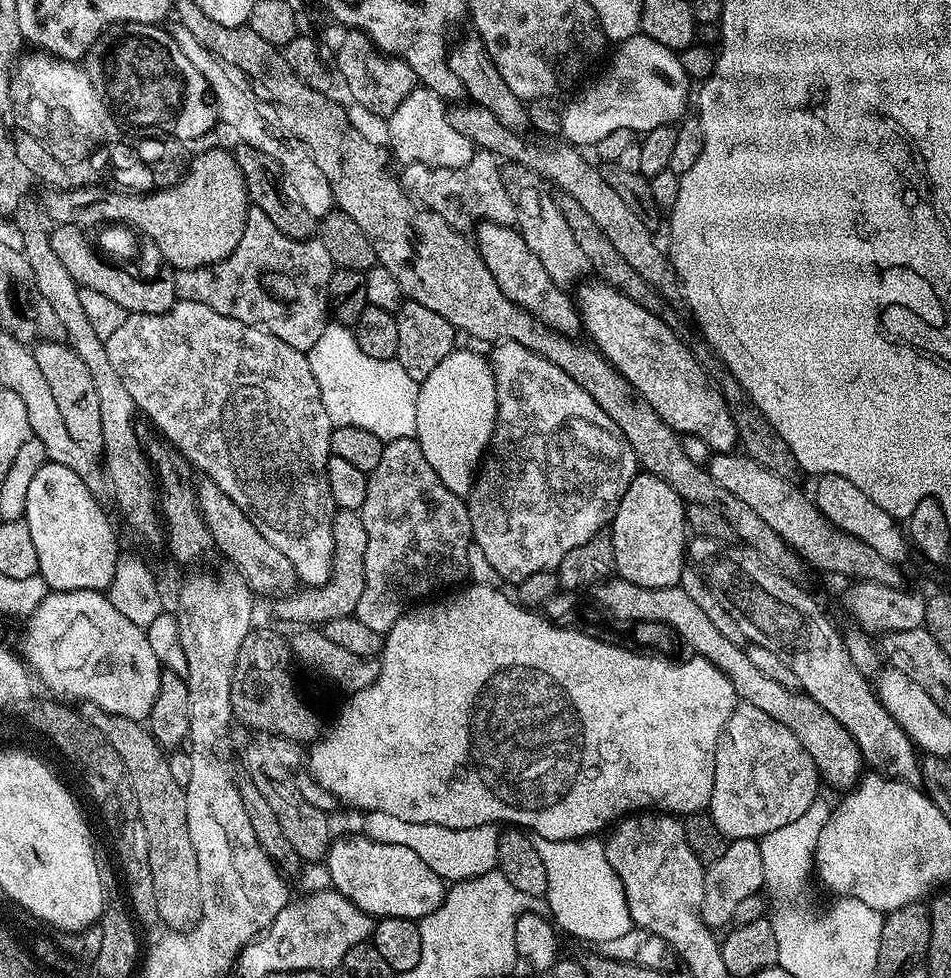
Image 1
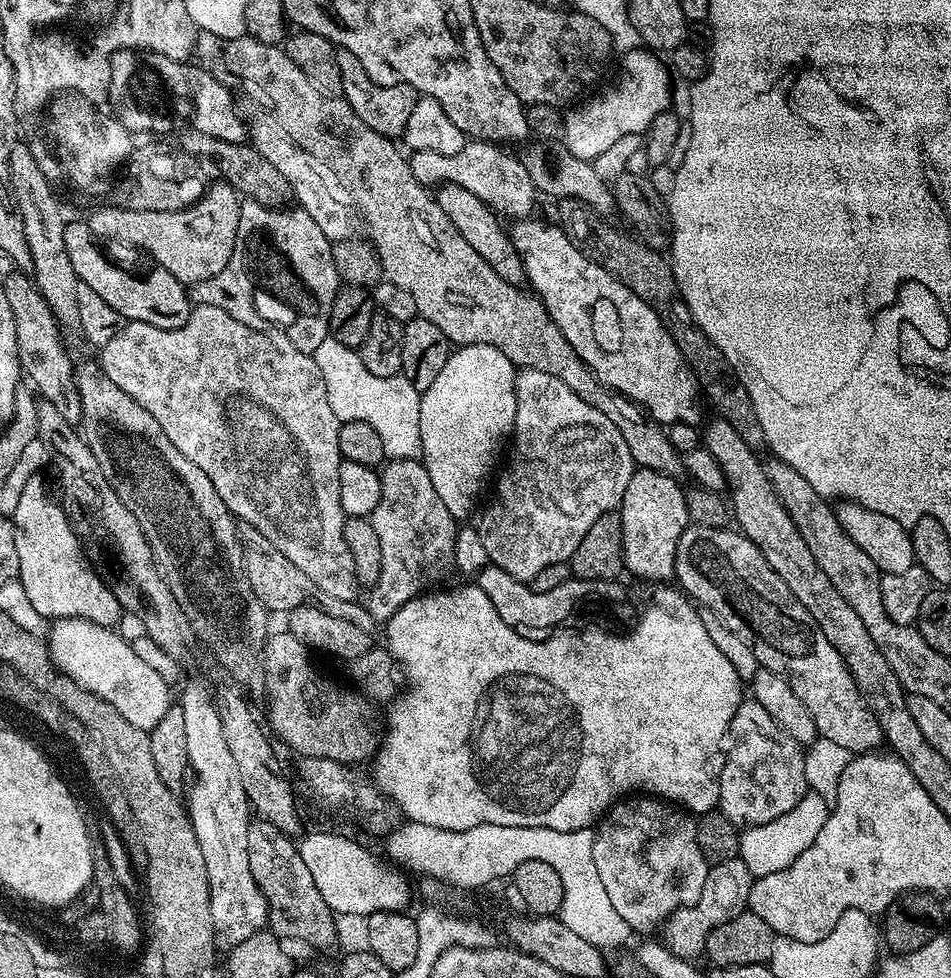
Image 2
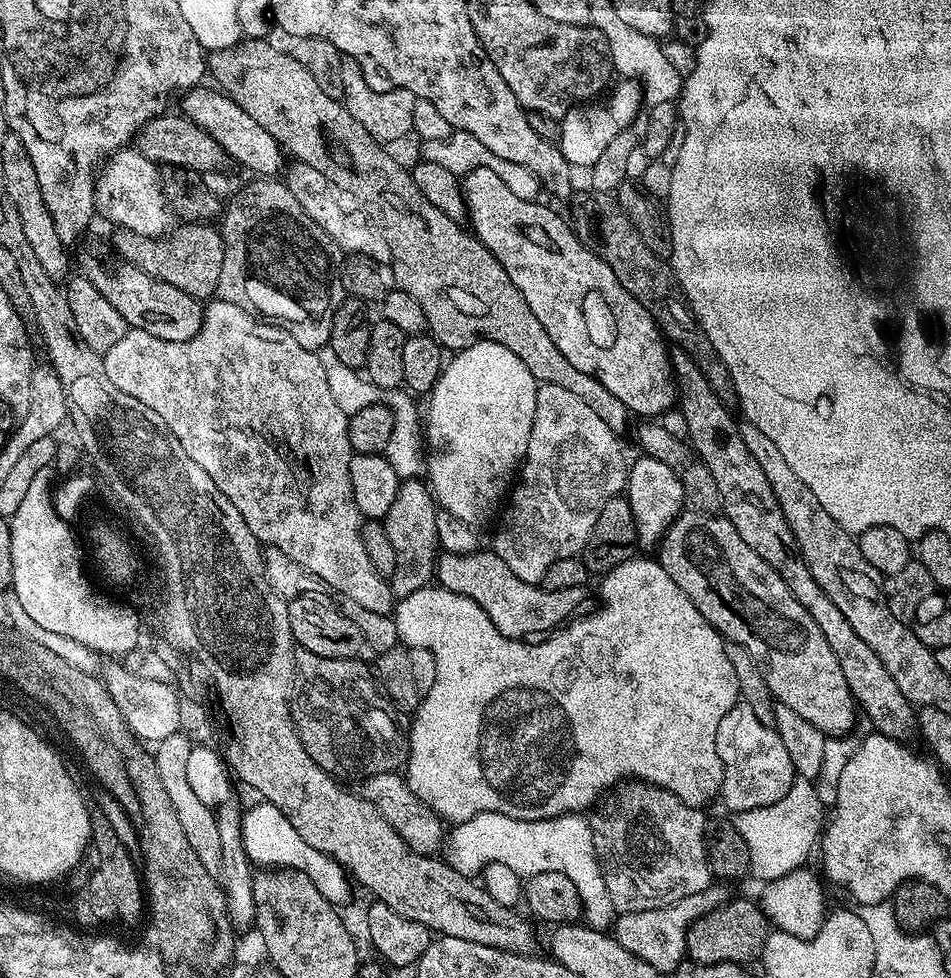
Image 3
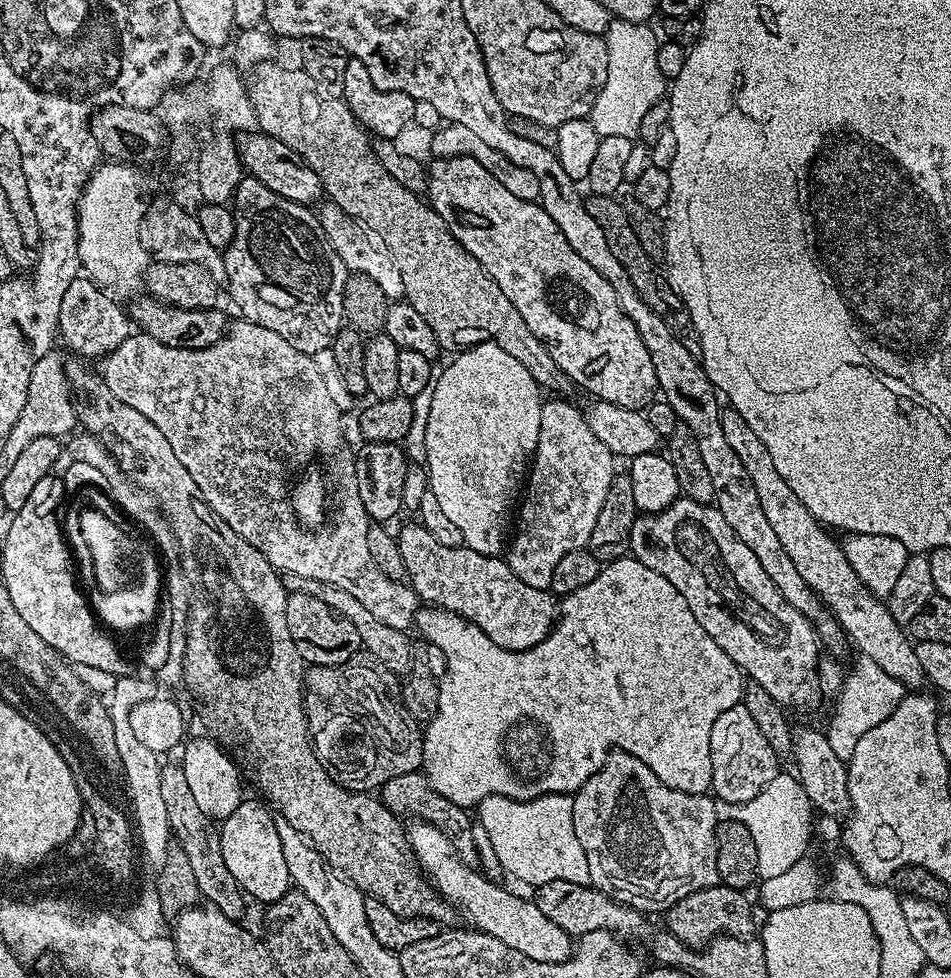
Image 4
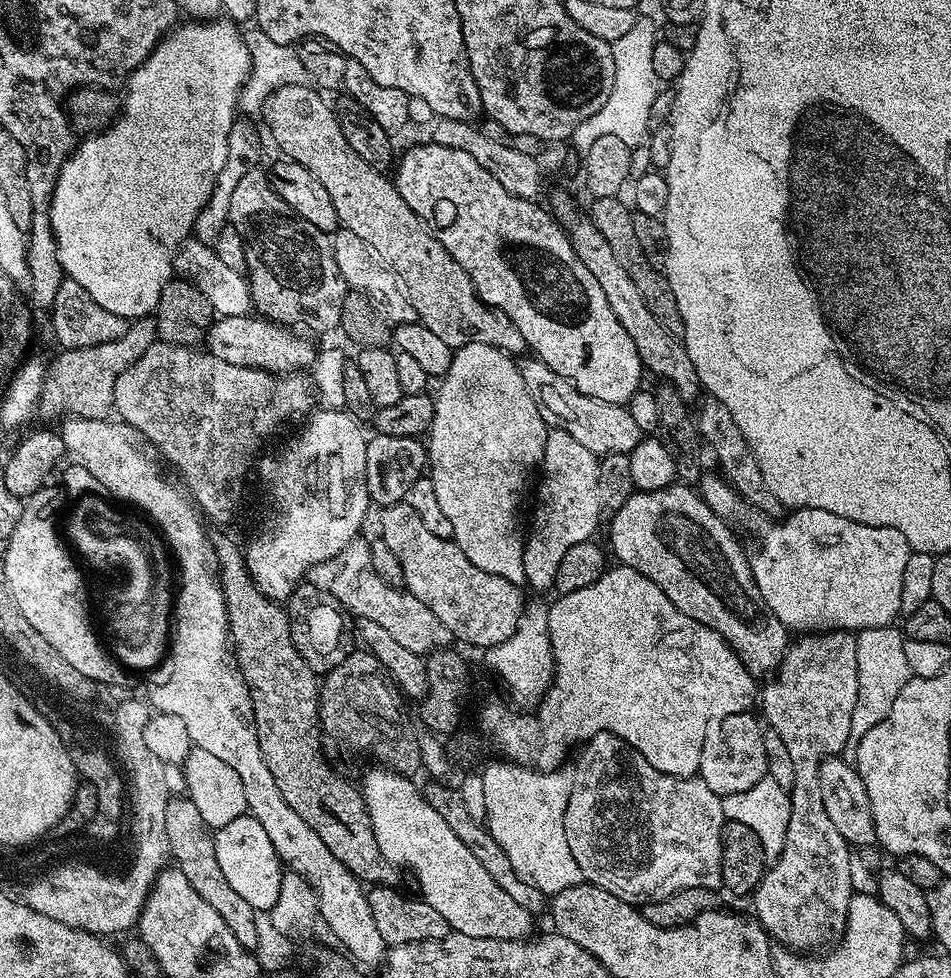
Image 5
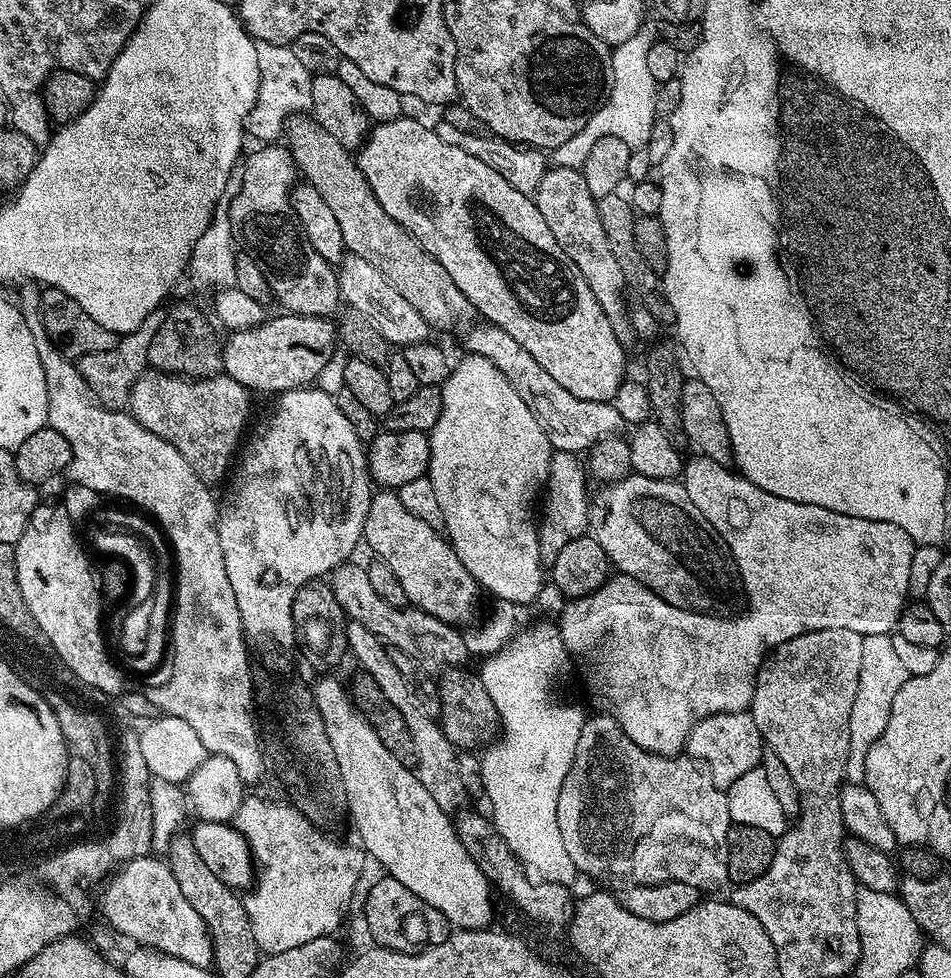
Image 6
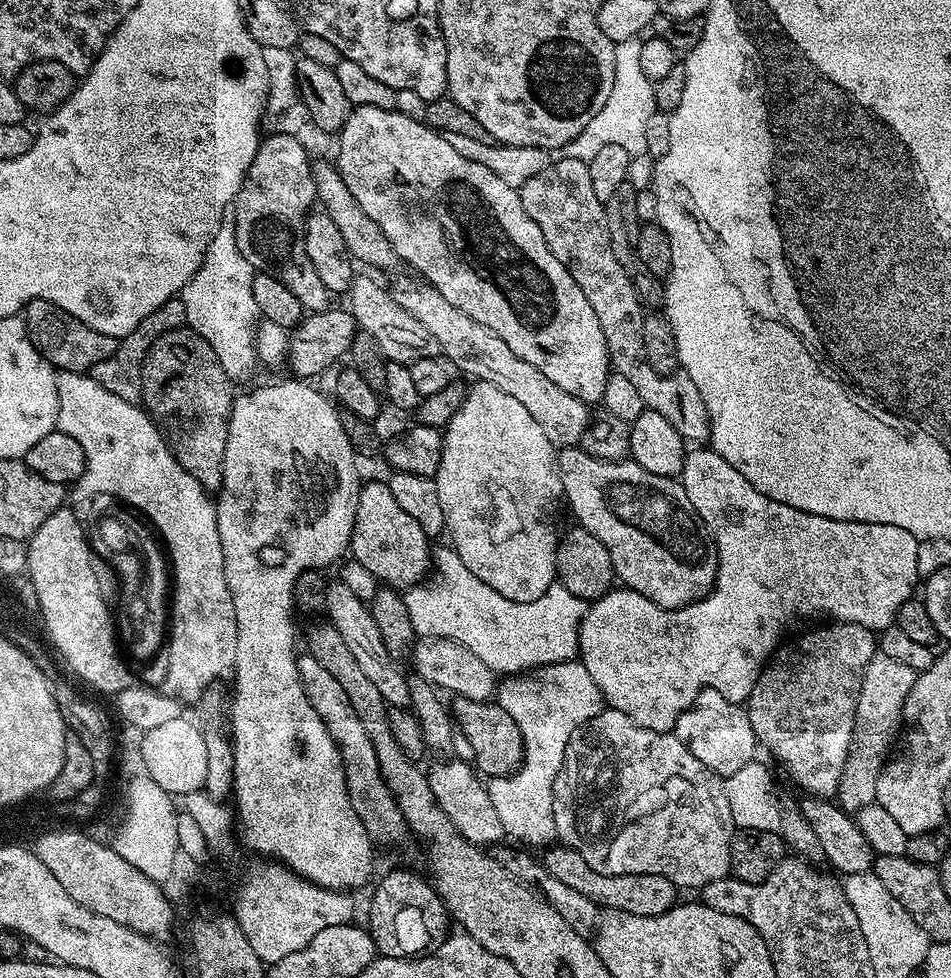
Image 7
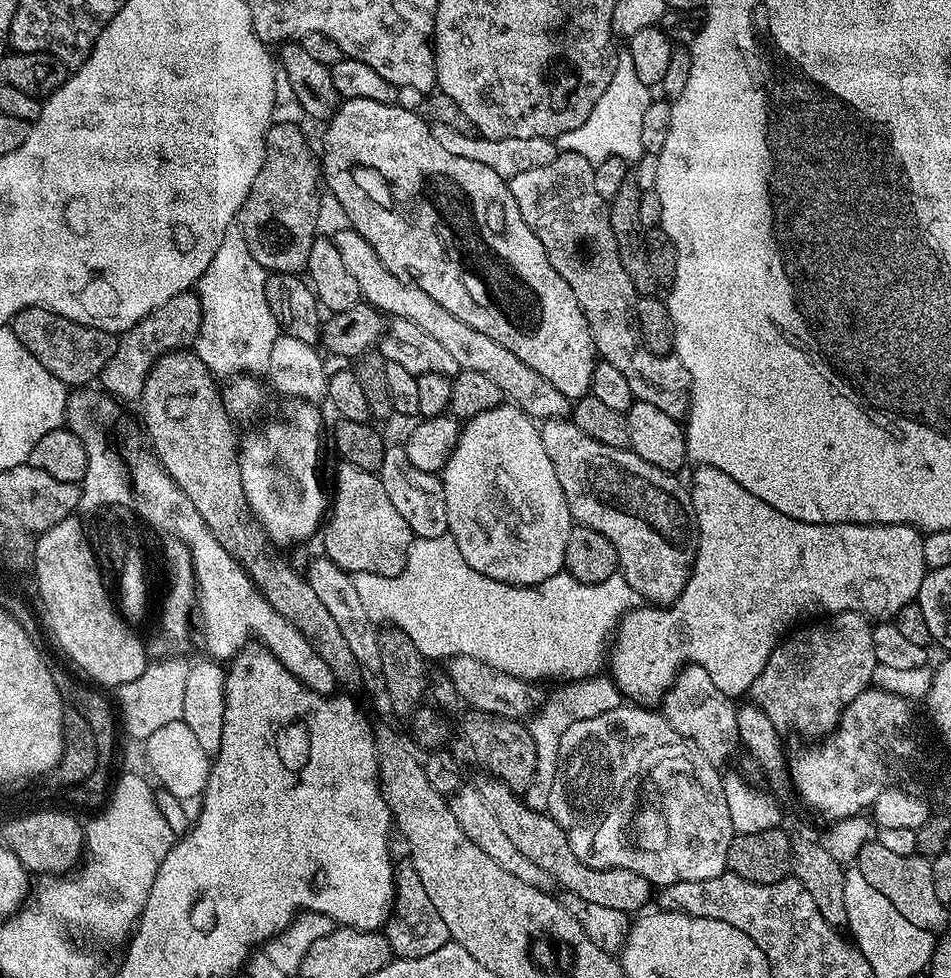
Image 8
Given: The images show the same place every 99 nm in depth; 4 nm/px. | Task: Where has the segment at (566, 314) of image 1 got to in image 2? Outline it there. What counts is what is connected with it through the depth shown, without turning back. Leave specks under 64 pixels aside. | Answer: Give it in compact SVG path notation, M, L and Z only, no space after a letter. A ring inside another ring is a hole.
M443 183L437 187L434 195L442 209L442 214L446 214L446 218L450 218L450 222L454 222L458 234L462 234L462 238L466 238L466 243L477 254L482 254L482 258L486 258L486 262L490 262L490 270L494 270L494 274L506 278L506 282L517 286L525 283L524 262L512 244L509 229L500 225L501 217L493 212L486 202L482 202L482 198L478 198L478 194L473 194L456 183Z

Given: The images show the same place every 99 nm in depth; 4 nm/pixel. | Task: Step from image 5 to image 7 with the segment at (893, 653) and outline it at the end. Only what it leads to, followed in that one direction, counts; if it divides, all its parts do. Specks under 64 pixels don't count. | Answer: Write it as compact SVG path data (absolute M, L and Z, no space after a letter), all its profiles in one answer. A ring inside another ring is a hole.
M879 652L872 656L869 665L866 666L862 690L859 691L858 708L855 710L851 749L836 795L837 804L848 815L857 815L864 807L876 801L880 769L886 762L890 740L897 732L898 726L900 727L905 700L913 689L917 675L912 667Z

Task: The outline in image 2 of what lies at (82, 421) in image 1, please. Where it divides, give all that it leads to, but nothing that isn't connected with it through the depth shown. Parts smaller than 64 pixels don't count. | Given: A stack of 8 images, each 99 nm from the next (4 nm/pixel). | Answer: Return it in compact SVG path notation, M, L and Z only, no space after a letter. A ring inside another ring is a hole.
M19 270L11 271L2 277L2 283L5 286L5 296L10 304L10 311L14 316L20 371L27 379L28 376L32 379L31 387L47 403L58 406L66 422L74 426L79 425L82 402L76 385L76 369L73 357L68 357L68 352L60 341L61 327L53 316L50 306L46 304L46 299L36 289L33 277Z

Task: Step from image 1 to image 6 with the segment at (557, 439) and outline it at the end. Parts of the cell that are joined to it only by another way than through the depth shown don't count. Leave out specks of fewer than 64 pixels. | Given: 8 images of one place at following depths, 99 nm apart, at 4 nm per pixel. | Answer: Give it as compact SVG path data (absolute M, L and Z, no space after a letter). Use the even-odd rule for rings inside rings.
M553 451L548 483L542 496L542 515L538 520L540 529L540 558L551 566L558 558L558 550L574 538L585 535L588 527L588 506L590 503L590 477L581 457L574 452ZM548 491L548 493L546 493ZM545 495L545 496L544 496Z

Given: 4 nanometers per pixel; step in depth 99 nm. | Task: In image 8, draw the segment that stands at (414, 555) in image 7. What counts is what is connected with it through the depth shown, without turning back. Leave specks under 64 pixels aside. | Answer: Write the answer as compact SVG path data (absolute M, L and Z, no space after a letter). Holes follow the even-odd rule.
M343 462L337 465L336 493L331 493L330 515L322 528L323 555L349 574L402 574L408 548L414 539L410 526L406 526L402 514L398 514L390 503L390 497L386 495L377 473L358 470L358 466Z

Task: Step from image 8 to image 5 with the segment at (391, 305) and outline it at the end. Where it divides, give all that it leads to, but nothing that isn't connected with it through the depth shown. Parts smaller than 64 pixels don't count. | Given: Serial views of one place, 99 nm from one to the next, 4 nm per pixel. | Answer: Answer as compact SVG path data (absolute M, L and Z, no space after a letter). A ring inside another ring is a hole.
M535 358L527 359L524 361L521 359L518 367L522 374L522 382L526 382L530 398L534 398L534 402L545 417L552 419L553 416L565 432L577 439L580 445L586 446L586 450L595 452L597 457L601 457L608 456L611 452L630 453L634 450L634 446L638 446L642 434L634 418L630 418L625 405L590 398L579 392L569 380L562 378L562 374L547 368L542 361Z

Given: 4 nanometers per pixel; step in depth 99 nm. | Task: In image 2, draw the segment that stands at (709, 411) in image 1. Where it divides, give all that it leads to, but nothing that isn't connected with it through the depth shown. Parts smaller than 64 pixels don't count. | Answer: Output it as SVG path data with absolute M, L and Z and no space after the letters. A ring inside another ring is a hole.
M520 218L513 223L516 225L511 225L510 235L512 244L524 262L524 274L527 283L529 285L532 283L530 285L531 291L542 301L545 310L550 314L550 318L558 326L558 330L562 330L566 342L570 342L570 346L574 346L574 354L578 354L578 358L582 358L582 362L594 373L597 380L601 380L605 386L614 389L615 392L623 392L629 400L635 402L643 411L647 412L657 424L667 426L669 424L677 424L678 422L686 422L687 424L699 425L701 423L700 400L702 404L700 385L696 382L696 375L693 374L692 368L682 358L682 350L678 350L678 346L674 346L674 338L670 338L666 326L662 326L658 314L654 314L654 310L650 306L646 306L646 302L642 302L642 298L638 298L638 294L631 292L617 276L612 275L612 273L606 271L602 266L598 266L585 252L581 252L573 244L572 239L568 237L567 232L560 227L559 223L543 224L542 221L536 219Z

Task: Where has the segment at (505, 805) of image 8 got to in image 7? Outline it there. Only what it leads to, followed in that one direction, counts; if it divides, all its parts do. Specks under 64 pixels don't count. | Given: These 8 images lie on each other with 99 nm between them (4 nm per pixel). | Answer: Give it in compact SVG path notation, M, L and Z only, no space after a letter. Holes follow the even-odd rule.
M552 846L542 856L542 863L546 870L564 882L571 889L578 890L583 897L594 902L600 910L613 908L622 910L626 914L638 914L639 916L657 916L666 914L675 908L678 903L678 889L674 882L662 878L658 874L598 874L584 861L582 854L567 846Z

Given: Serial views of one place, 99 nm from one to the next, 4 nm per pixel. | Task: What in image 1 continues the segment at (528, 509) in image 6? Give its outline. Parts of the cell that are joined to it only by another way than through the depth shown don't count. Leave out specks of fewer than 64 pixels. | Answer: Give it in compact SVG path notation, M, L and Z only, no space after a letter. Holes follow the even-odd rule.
M453 350L449 356L442 358L434 370L430 370L427 378L419 381L418 402L416 403L416 434L422 454L426 454L426 462L434 466L434 474L442 480L442 486L453 492L455 496L464 498L472 490L476 481L476 473L489 451L492 432L496 428L496 383L491 363L484 360L476 352L460 352Z

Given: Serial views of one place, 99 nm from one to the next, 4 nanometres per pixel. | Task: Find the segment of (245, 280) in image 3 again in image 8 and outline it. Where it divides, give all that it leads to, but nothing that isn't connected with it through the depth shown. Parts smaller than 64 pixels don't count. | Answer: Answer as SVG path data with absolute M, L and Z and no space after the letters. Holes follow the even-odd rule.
M273 123L264 140L264 165L262 170L258 170L258 178L254 178L250 186L250 194L246 194L246 202L240 207L238 223L242 230L242 238L246 238L246 246L250 249L250 254L254 254L254 262L267 268L269 273L303 273L308 267L310 246L318 235L316 219L320 216L322 168L318 163L317 153L316 156L312 153L303 130L304 128L299 124Z

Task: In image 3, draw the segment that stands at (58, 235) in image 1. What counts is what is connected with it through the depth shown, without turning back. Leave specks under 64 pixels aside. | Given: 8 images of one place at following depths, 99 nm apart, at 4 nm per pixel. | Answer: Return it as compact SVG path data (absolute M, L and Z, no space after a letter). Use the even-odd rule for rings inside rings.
M84 252L80 256L79 271L98 291L106 297L106 302L122 314L122 318L129 328L146 330L146 334L154 334L154 338L162 338L166 342L186 342L198 334L204 321L204 308L201 301L194 299L190 294L183 293L176 286L162 282L158 278L150 278L142 270L132 264L99 260L96 256Z

